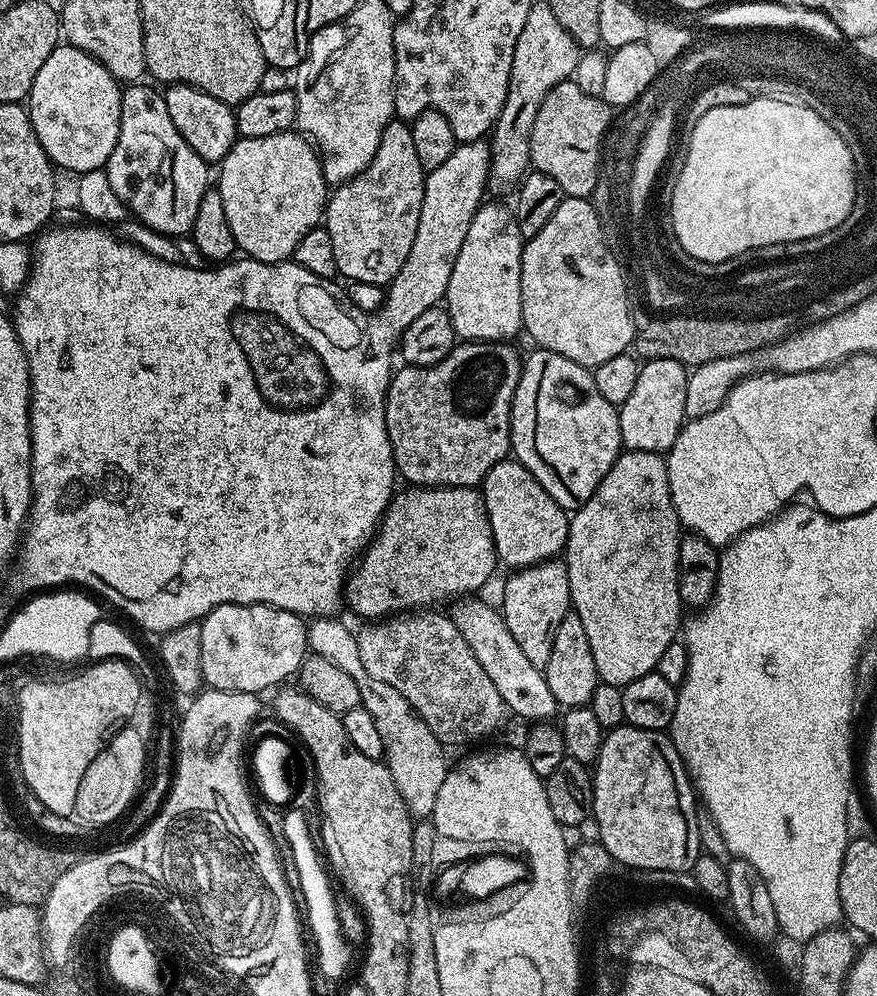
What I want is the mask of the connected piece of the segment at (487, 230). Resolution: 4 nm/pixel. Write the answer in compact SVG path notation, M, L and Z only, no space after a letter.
M481 203L480 209L474 214L474 222L470 222L470 230L466 230L466 242L462 242L462 250L458 250L458 258L454 262L454 274L450 274L450 286L446 286L446 309L449 314L450 322L453 323L453 330L461 341L469 340L503 340L512 338L517 331L521 331L524 319L522 318L522 250L526 243L525 237L520 235L518 230L518 222L516 221L516 213L511 207L508 208L504 204L488 204Z

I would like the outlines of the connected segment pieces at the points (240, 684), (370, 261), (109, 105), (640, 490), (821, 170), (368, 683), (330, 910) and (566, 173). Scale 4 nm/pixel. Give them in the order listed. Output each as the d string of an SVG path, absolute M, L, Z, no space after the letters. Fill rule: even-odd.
M223 604L199 621L199 626L202 634L202 674L208 688L264 694L267 688L274 687L287 676L295 677L304 657L310 652L305 617L269 604Z
M399 118L389 120L376 153L365 168L343 184L335 185L328 198L326 227L334 242L334 262L341 277L358 284L392 283L410 255L414 234L418 234L425 175L418 150L414 150L411 127Z
M61 42L46 58L26 101L34 134L57 169L83 174L107 165L120 125L121 85L104 66L70 43Z
M621 451L614 466L610 466L606 478L602 478L602 482L598 482L598 490L594 490L594 494L590 494L590 498L581 508L571 513L568 521L568 542L566 545L566 553L568 552L566 563L570 578L570 598L572 599L571 611L578 618L582 618L582 627L586 629L586 638L590 638L590 654L594 654L594 666L600 675L600 683L623 690L630 682L634 682L634 678L642 678L642 674L657 671L662 654L677 639L682 628L682 616L680 620L682 601L679 594L679 544L681 537L682 525L674 510L674 502L670 498L668 462L658 452Z
M748 98L742 106L721 106L697 120L673 190L673 232L687 254L708 263L732 260L753 248L814 238L850 214L854 179L846 142L814 110L781 99Z
M372 676L364 680L364 684L358 684L358 694L363 708L370 710L370 718L374 718L378 734L382 734L382 759L388 765L394 778L394 786L398 788L398 794L409 816L431 817L434 801L438 799L434 790L442 787L450 767L450 760L444 757L445 745L430 730L430 726L422 722L422 718L412 709L410 702L406 702L406 698L402 698L402 694L394 690L394 686L386 686L386 682L378 682L378 678Z
M298 808L288 811L282 822L282 832L288 842L294 868L298 874L300 892L304 898L306 924L316 942L318 950L318 964L324 977L336 980L342 977L352 962L352 948L342 934L338 904L330 878L320 860L321 853L315 848L312 832L305 814ZM320 855L320 856L319 856ZM308 918L308 920L307 920Z
M575 79L563 80L542 102L538 114L534 118L534 126L530 130L530 164L533 169L542 174L548 174L562 186L565 196L591 197L596 188L597 174L602 168L602 145L605 135L614 119L613 109L609 108L599 96L592 96L582 86L578 86Z

